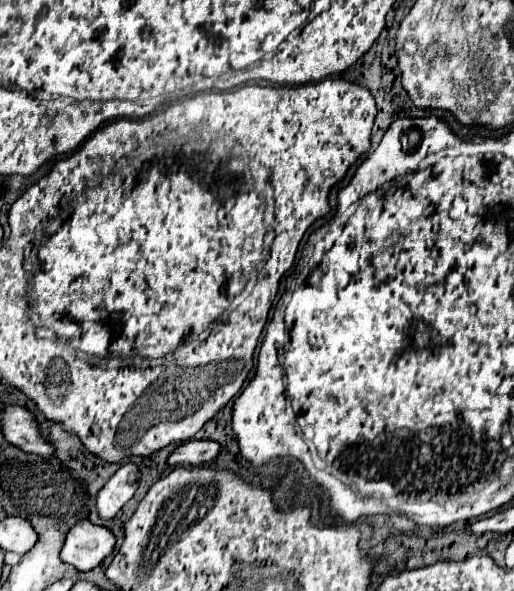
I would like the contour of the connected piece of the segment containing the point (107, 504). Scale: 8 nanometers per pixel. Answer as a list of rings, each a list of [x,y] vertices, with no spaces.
[[[125,463],[121,469],[107,481],[107,485],[97,495],[97,511],[101,519],[115,517],[121,507],[135,495],[141,479],[137,463]]]

